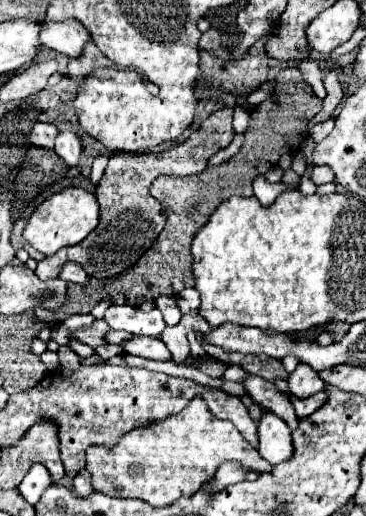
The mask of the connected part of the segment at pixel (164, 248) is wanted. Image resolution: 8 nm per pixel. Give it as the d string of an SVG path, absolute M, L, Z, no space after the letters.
M297 68L281 70L275 76L273 94L251 110L245 142L241 150L233 156L233 160L227 160L221 166L209 166L197 176L187 176L187 178L161 176L153 180L149 192L153 198L161 202L167 216L165 228L157 236L157 242L153 242L153 246L137 262L137 266L129 268L125 274L119 274L117 278L107 278L107 280L93 278L87 286L69 284L67 304L61 306L61 310L49 312L49 322L55 324L55 322L63 322L67 316L73 316L73 314L87 314L89 308L99 304L101 300L111 300L111 304L141 306L147 300L155 300L159 294L177 296L177 292L193 286L193 266L191 266L193 264L193 254L191 254L193 234L197 234L197 230L205 226L205 220L209 220L209 214L213 214L213 208L217 208L223 200L231 196L251 196L251 182L255 180L255 176L265 174L269 164L275 166L281 154L293 154L299 150L301 136L305 134L309 120L323 106L321 100L309 102L309 98L317 98L317 96L307 84L303 82L299 84Z

